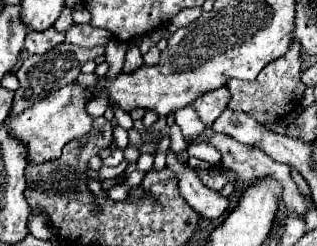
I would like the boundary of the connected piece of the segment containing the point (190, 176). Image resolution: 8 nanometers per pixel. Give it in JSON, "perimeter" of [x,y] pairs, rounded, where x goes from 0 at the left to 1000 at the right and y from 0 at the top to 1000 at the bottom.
{"perimeter":[[[552,618],[527,626],[527,683],[539,683],[558,715],[565,715],[565,772],[571,797],[590,813],[590,829],[628,862],[640,886],[659,894],[685,894],[691,878],[703,878],[722,846],[722,805],[697,797],[691,780],[653,764],[621,699],[609,683],[596,683],[596,667],[571,667],[552,642]]]}

